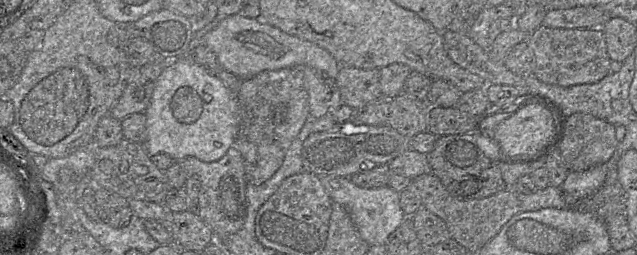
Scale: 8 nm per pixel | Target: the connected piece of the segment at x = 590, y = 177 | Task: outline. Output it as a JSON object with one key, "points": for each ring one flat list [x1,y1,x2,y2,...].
{"points":[[606,164,585,171,569,171,561,189,574,197,592,196,603,185,605,178]]}

